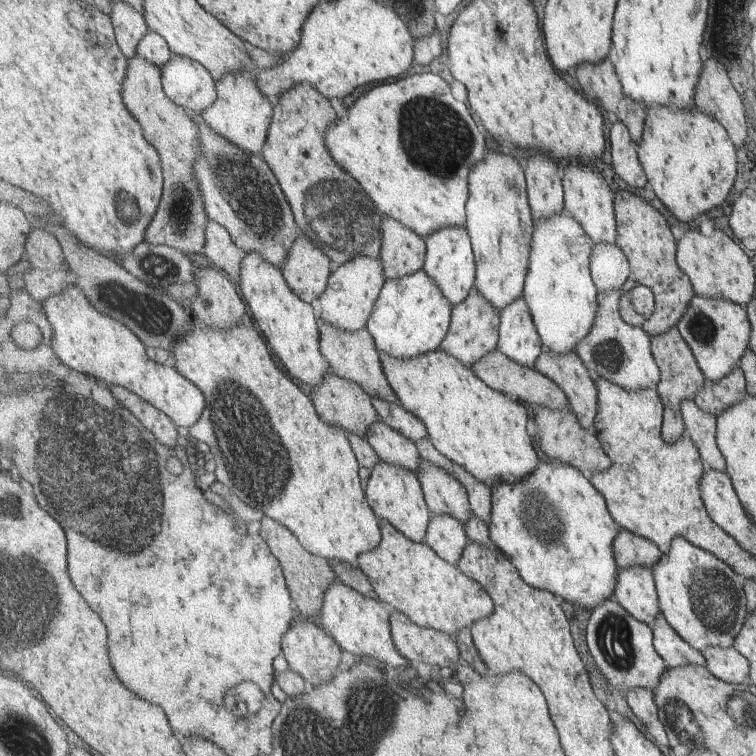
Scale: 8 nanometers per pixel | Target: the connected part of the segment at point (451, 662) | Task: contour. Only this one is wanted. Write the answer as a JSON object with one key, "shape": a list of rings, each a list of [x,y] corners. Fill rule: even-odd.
{"shape":[[[392,609],[390,623],[394,643],[405,658],[451,668],[457,666],[460,648],[456,638],[449,633],[419,626],[399,609]]]}

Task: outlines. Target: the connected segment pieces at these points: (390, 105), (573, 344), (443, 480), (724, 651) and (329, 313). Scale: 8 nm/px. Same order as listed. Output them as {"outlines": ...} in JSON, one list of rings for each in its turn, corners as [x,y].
{"outlines":[[[[413,74],[395,80],[395,82],[387,82],[387,84],[379,84],[360,96],[353,106],[347,110],[347,116],[339,119],[331,124],[329,131],[326,132],[326,145],[335,157],[335,160],[352,176],[359,184],[366,188],[366,191],[371,195],[371,200],[375,201],[375,206],[379,208],[380,212],[387,216],[406,224],[419,236],[427,238],[435,231],[447,228],[448,226],[465,227],[467,224],[466,204],[470,198],[470,176],[471,168],[477,166],[478,162],[482,162],[486,158],[487,146],[485,146],[485,134],[481,132],[479,124],[475,122],[475,118],[471,116],[467,104],[459,102],[453,94],[451,94],[451,86],[447,84],[441,76],[437,74]]],[[[566,208],[563,212],[550,216],[549,219],[534,221],[534,239],[523,296],[532,312],[544,348],[556,352],[557,355],[565,355],[569,351],[576,350],[581,340],[590,333],[598,315],[600,292],[590,269],[594,245],[594,240],[585,232],[583,225],[570,215]]],[[[421,459],[417,475],[431,512],[457,517],[466,526],[472,508],[467,489],[461,482],[427,459]]],[[[710,646],[702,653],[706,656],[708,669],[716,677],[730,683],[749,682],[752,669],[750,660],[734,646],[729,648]]],[[[358,256],[357,259],[347,261],[347,264],[333,271],[330,276],[329,286],[316,305],[319,319],[325,319],[328,323],[348,331],[367,327],[386,282],[381,257]]]]}

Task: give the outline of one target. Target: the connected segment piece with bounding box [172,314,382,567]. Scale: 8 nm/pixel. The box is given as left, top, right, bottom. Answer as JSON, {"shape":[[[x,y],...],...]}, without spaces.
{"shape":[[[248,314],[245,316],[238,324],[238,326],[241,326],[241,336],[239,338],[231,336],[229,342],[227,342],[227,340],[221,340],[221,329],[212,329],[205,325],[205,322],[195,321],[191,330],[182,339],[179,339],[174,346],[172,363],[176,365],[176,368],[183,376],[191,379],[193,384],[198,385],[202,389],[207,401],[206,410],[203,411],[198,423],[189,428],[189,442],[197,440],[206,443],[214,455],[214,462],[217,464],[215,469],[217,481],[221,482],[231,494],[237,490],[237,482],[239,482],[239,488],[241,488],[239,496],[243,498],[243,492],[247,492],[247,496],[244,496],[242,501],[249,506],[259,508],[265,514],[264,516],[269,515],[275,520],[282,522],[287,528],[290,528],[299,537],[299,540],[309,552],[329,561],[337,559],[344,563],[351,563],[354,567],[359,567],[359,557],[364,552],[375,550],[379,546],[379,543],[382,542],[382,526],[381,519],[379,519],[379,516],[375,514],[374,509],[369,504],[366,497],[366,490],[361,488],[361,478],[359,478],[359,470],[361,470],[360,462],[351,444],[349,432],[344,428],[329,424],[319,416],[318,409],[311,402],[312,398],[309,398],[309,394],[305,394],[305,388],[295,381],[285,370],[279,368],[279,364],[275,362],[277,358],[273,358],[273,354],[271,354],[271,351],[273,351],[272,348],[269,348],[269,343],[265,340],[264,336],[261,336],[255,330],[257,326],[253,326],[253,323],[251,315]]]}

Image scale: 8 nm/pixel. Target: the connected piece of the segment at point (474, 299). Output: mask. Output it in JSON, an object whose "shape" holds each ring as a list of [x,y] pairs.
{"shape":[[[475,286],[462,303],[454,306],[450,330],[441,348],[473,368],[475,363],[498,348],[500,319],[501,312],[498,308],[495,308],[495,305],[491,304],[491,301],[487,300],[487,297]]]}

